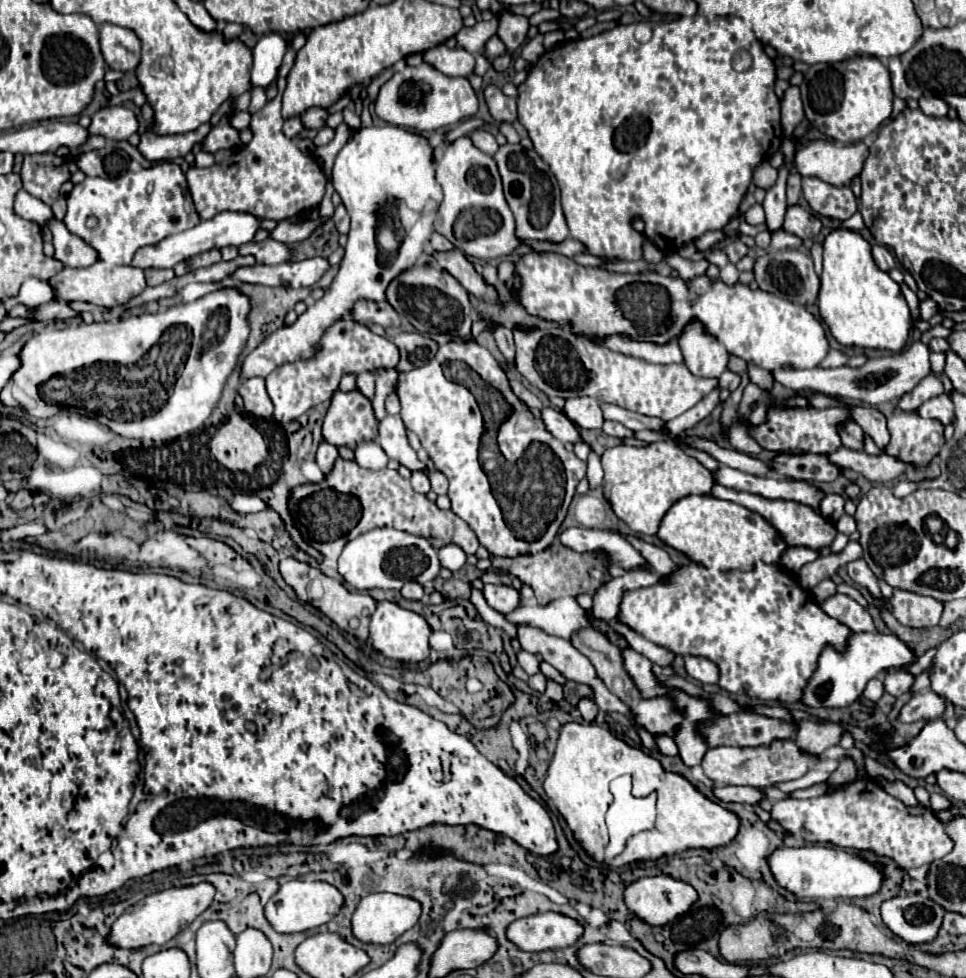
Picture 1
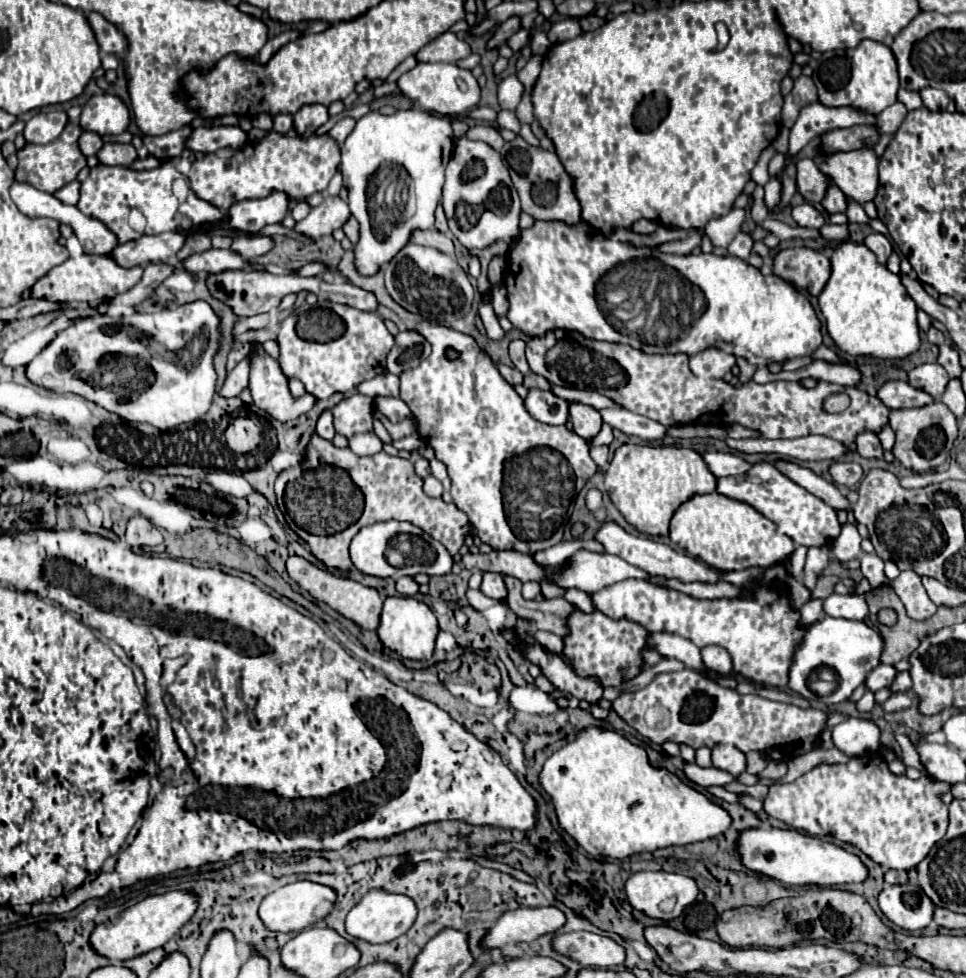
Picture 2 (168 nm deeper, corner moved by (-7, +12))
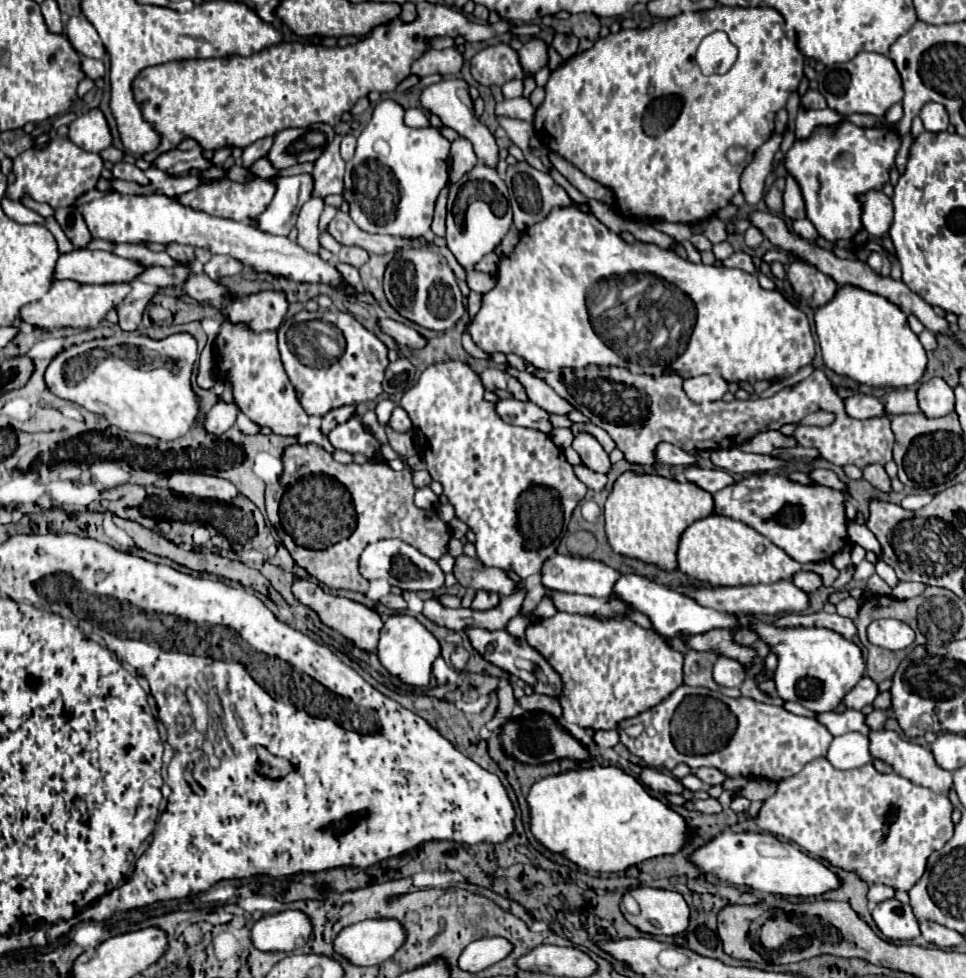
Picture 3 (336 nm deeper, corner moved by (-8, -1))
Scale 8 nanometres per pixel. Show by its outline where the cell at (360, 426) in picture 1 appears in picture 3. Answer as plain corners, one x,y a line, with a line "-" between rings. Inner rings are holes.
351,417
349,421
337,425
329,435
329,441
335,449
343,449
349,453
363,453
363,455
377,455
379,441
365,431
361,419

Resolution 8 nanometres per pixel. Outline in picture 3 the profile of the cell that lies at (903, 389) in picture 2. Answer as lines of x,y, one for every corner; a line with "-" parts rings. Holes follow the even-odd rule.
853,395
843,399
845,401
845,409
851,417
855,419
871,419
871,417
895,417
891,413
887,413
885,403
879,401
873,395

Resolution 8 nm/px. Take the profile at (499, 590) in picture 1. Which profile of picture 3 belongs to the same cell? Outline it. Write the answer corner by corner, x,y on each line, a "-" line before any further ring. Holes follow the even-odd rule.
477,591
475,599
473,599
473,609
493,609
497,607
497,603
501,601
501,597
497,593
489,593
489,591

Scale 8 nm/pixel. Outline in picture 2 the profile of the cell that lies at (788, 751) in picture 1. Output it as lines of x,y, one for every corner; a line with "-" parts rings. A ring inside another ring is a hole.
716,746
716,748
712,748
712,764
718,770
730,772
730,774
740,774
740,772
744,772
746,758
734,746

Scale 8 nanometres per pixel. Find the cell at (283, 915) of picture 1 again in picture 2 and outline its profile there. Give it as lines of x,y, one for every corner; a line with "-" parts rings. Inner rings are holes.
300,880
294,884
286,884
278,888
276,892
268,894
262,900
258,914
264,926
268,926
268,930
272,932
302,932
304,928
310,928
312,924
322,920
326,914
330,914
334,908
334,902
336,902
336,892
330,890
328,886

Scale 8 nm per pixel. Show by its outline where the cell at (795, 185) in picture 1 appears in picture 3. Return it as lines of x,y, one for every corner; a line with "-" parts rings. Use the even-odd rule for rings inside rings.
777,179
765,195
765,203
771,209
771,213
775,213
775,215
783,211
783,189
785,189
785,181

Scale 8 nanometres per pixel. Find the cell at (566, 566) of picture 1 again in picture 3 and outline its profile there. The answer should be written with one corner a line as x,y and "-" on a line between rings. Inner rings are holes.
459,555
455,559
455,577
463,587
471,587
471,589
483,589
483,591
495,591
499,595
513,595
517,593
519,585
517,581
513,581
507,571
499,569
499,567
485,567
479,559
471,559
467,555

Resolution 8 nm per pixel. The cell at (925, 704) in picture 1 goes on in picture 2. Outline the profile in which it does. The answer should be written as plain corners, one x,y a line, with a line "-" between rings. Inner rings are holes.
892,694
888,700
884,700
880,706
884,712
898,712
898,710
904,710
904,708
910,708
914,704
914,698
910,698
908,694

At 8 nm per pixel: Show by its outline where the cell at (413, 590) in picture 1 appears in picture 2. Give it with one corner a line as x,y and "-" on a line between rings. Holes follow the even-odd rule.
404,576
404,578
398,578
396,580
396,590
402,596
414,596
418,592
418,584
410,576

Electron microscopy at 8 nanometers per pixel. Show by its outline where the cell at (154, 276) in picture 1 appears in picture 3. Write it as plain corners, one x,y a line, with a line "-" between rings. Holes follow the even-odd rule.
147,295
139,301
133,301
133,303
127,303
127,305
121,305
117,307
117,315
119,315
119,325
123,331
135,331
141,323
141,317
143,317
143,311
149,303
153,295

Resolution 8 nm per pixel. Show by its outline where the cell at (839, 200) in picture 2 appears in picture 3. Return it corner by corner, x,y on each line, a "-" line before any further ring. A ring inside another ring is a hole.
849,121
837,127
837,131
821,127
809,139
795,141
795,145
785,155
785,167
801,185
805,207
807,207
807,219
815,225
815,229
819,231
823,239
827,241
851,239
861,229
861,203
857,195
869,189
881,189
883,183
889,181
889,167
895,163
895,153
899,149
899,143
901,139
893,127
891,129
889,127
861,129

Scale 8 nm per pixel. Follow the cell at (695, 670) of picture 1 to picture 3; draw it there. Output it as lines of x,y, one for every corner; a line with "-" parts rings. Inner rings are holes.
719,657
713,667
713,679
721,687
737,687
745,681
745,669
735,659

